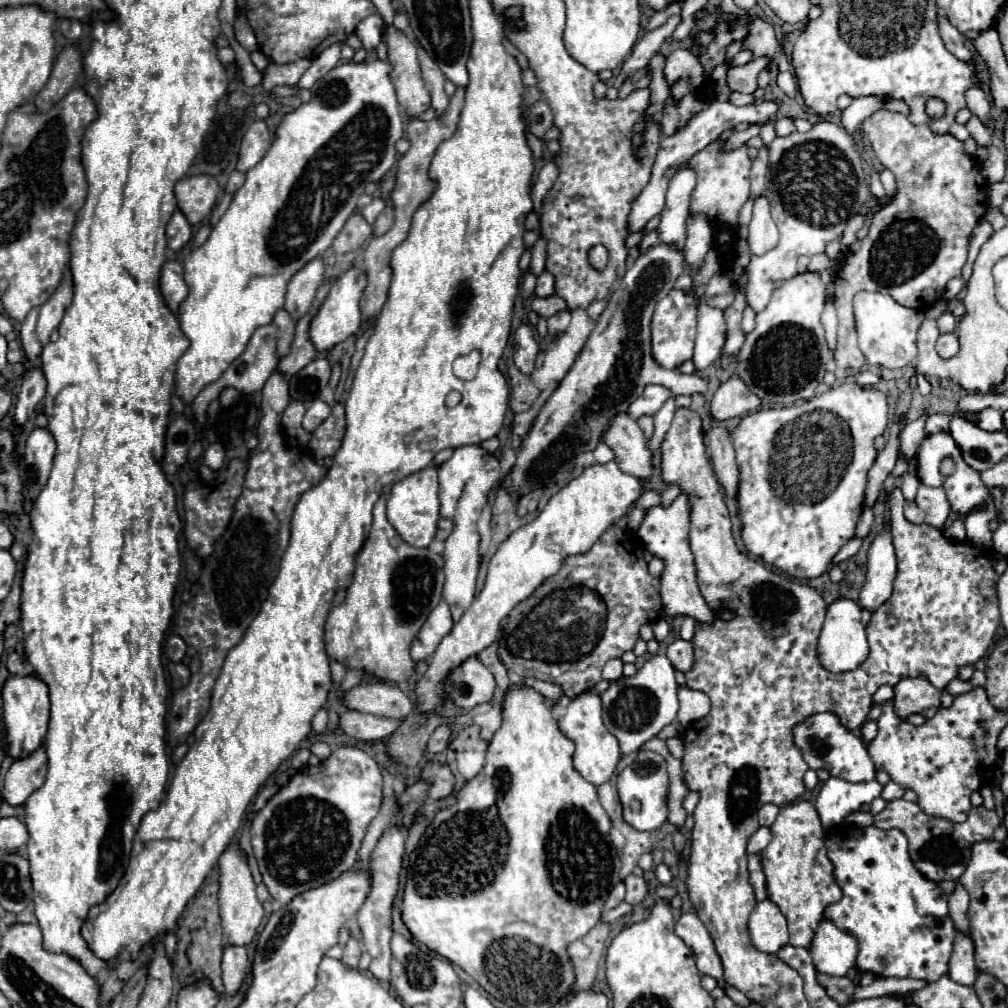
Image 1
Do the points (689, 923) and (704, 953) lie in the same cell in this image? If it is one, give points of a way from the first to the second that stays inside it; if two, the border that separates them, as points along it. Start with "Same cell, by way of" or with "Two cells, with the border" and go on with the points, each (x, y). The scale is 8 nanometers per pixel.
Same cell, by way of (702, 937)

